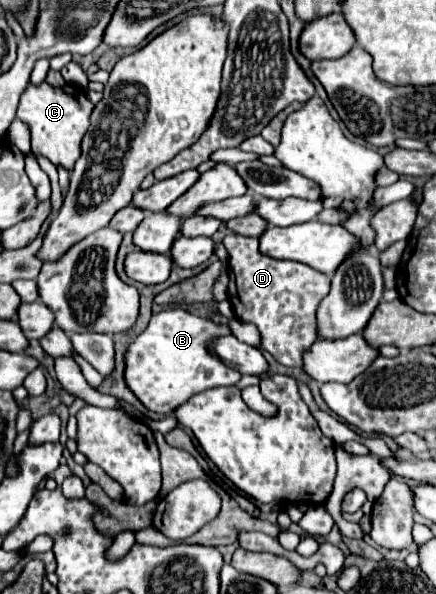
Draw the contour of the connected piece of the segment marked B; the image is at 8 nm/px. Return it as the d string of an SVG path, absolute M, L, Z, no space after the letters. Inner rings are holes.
M166 308L152 316L148 328L126 348L124 382L132 394L156 414L170 414L194 394L216 386L234 386L240 372L222 364L206 350L206 342L214 336L230 334L228 326L188 314L184 308Z

